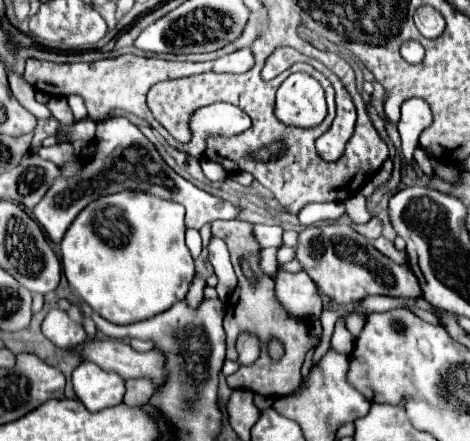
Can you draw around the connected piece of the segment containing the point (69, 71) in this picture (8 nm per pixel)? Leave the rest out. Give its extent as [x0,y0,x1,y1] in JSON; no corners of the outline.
[23,48,255,132]

